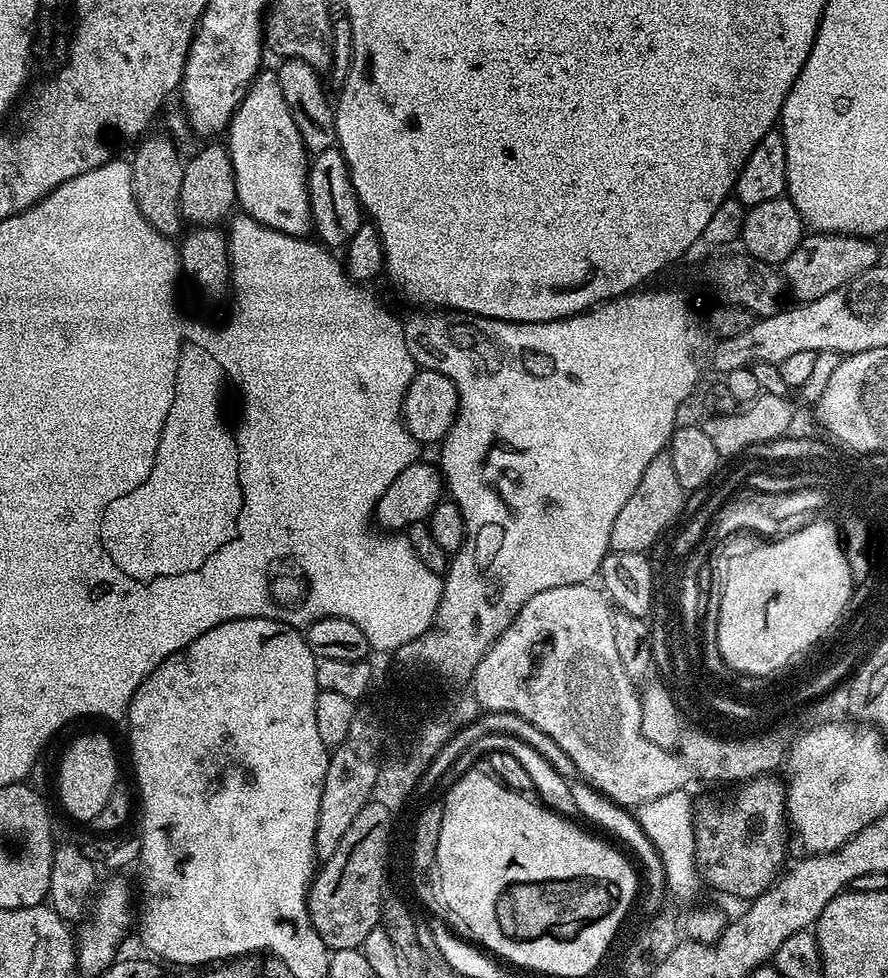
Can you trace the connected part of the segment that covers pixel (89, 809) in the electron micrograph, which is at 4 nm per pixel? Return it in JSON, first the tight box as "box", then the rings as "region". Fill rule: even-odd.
{"box":[56,732,120,822],"region":[[[84,732],[81,736],[76,736],[64,748],[64,753],[60,756],[60,769],[56,772],[56,792],[60,795],[60,804],[76,820],[91,822],[102,814],[114,786],[118,782],[120,764],[116,761],[116,748],[112,745],[112,740],[108,736],[103,736],[100,732]]]}

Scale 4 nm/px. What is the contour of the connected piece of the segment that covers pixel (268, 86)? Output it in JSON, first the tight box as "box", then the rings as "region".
{"box":[226,71,312,237],"region":[[[261,71],[253,79],[251,86],[244,93],[244,101],[236,107],[226,129],[226,147],[232,163],[232,179],[236,186],[236,204],[239,211],[254,218],[262,226],[270,226],[282,234],[307,237],[312,232],[312,211],[308,202],[308,169],[310,156],[290,118],[290,106],[282,98],[282,86],[278,86],[275,71]]]}

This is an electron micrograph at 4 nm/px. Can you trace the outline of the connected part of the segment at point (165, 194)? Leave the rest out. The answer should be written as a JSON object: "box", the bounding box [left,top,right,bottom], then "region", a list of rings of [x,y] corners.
{"box":[130,134,185,238],"region":[[[148,134],[135,145],[137,146],[136,153],[130,156],[132,189],[134,202],[138,202],[138,210],[142,210],[142,218],[146,218],[146,222],[150,222],[150,226],[154,226],[154,230],[158,230],[163,236],[176,238],[182,232],[180,195],[182,194],[185,157],[180,156],[175,142],[171,140],[173,137],[168,136]]]}

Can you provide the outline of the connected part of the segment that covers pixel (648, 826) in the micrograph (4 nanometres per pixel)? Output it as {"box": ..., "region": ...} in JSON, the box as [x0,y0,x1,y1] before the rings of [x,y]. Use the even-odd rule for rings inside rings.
{"box":[634,791,702,900],"region":[[[687,791],[662,794],[662,798],[654,798],[639,805],[634,815],[646,838],[656,847],[660,855],[664,874],[667,880],[667,891],[680,900],[692,900],[696,891],[702,888],[702,880],[696,866],[696,831],[692,825],[694,819],[694,803],[687,796]]]}

